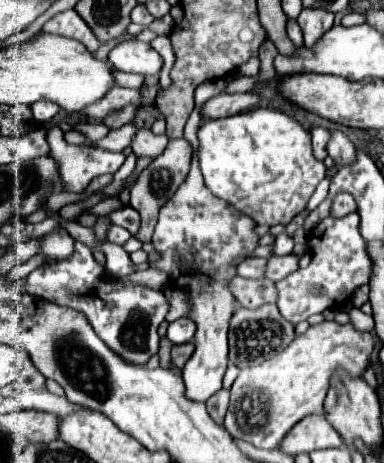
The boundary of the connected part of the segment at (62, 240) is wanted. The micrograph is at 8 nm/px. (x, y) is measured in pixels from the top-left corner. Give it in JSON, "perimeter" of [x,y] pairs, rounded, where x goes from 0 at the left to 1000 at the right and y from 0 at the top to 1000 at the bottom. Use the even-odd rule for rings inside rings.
{"perimeter":[[[146,495],[109,521],[109,546],[125,555],[130,568],[177,555],[188,542],[193,542],[193,516],[167,495]]]}

